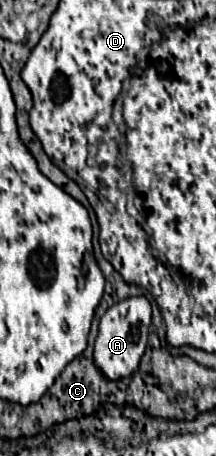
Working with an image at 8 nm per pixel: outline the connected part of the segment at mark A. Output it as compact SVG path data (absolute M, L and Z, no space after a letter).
M130 297L112 305L100 319L98 335L94 341L94 365L110 381L120 381L120 377L130 377L140 365L140 357L146 351L150 329L150 303L146 297Z

